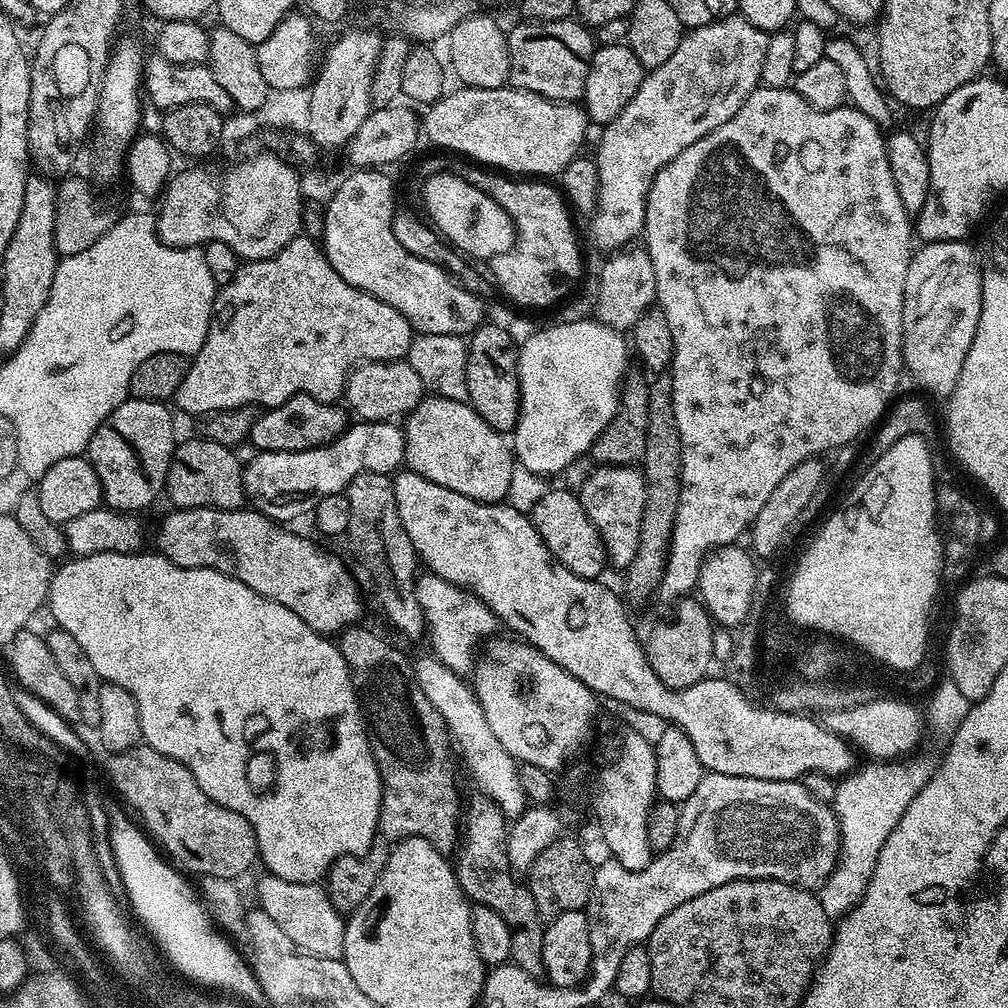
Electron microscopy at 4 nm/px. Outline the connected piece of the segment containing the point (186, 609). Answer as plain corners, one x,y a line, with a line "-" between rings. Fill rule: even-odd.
148,550
138,552
99,552
93,556
68,558
68,561
61,568
59,565
53,571
52,581
48,583
47,611
52,611
52,616
56,619
55,623
59,627
64,628
66,634
74,634
74,639
78,642
78,646
82,646
82,650
86,650
86,658
90,658
90,662
94,665
94,670
99,674
101,681
109,684
121,684
123,688
130,690
130,694
138,706
138,718
142,726
143,743
147,747
158,750
170,758
182,762
182,766
186,766
186,770
190,770
190,774
194,774
194,782
198,782
200,789
211,800
218,802
222,806
226,806
232,812
242,814
242,818
246,818
250,822
250,826
256,835
256,850
259,863
261,865
264,863
268,867
265,869
271,875
282,878
286,882
302,882
303,884
314,884
323,881
328,875
328,867
339,856
351,856
362,853
371,846
373,840
377,839
378,825
380,822
380,803
382,802
382,794
384,793
384,787
380,785
380,771
376,765
376,759
372,756
370,732
366,727
366,721
362,715
356,688
352,685
352,675
348,672
347,662
342,658
339,647
329,637
322,636
320,633
310,630
310,626
306,626
306,622
302,622
302,618
298,618
298,614
294,614
294,610
286,610
286,606
282,606
278,602
274,602
270,598
266,598
262,594
250,590
250,586
246,586
242,582
238,582
218,570
214,570
213,568
183,568
174,562
170,562
164,556
153,554
151,551
149,552

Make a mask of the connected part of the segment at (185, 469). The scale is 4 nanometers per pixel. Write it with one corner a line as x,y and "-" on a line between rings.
207,438
200,440
181,439
172,452
172,461
166,470
163,495
168,496
173,509
178,508
221,508
230,510
243,508
244,470
242,460
231,448

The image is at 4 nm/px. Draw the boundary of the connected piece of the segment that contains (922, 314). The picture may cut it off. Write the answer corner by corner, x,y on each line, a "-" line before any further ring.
958,240
925,243
924,248
915,249
908,262
906,286
904,287
904,309
902,310
902,330
904,331
904,347
902,364
912,371
912,376
932,396
946,398
954,390
958,382
958,374
962,374
962,362
966,362
966,354
970,354
970,342
974,342
974,334
978,330
978,318
982,314
982,278
980,265
975,251
967,248
967,243

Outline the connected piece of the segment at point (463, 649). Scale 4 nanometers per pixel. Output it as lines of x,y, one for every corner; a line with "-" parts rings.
429,571
417,575
416,597
418,604
422,606
426,641
428,640
429,646
432,647
429,648
431,655
457,675
467,677
473,671
474,657
482,642
497,635
496,615
473,592
446,582

